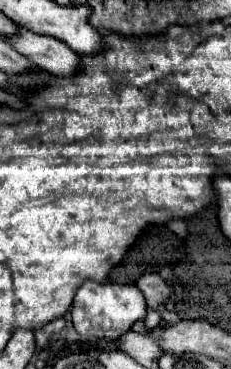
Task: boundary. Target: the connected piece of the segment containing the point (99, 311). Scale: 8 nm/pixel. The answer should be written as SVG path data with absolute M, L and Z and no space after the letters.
M85 281L73 299L71 319L79 335L101 337L101 339L119 339L123 333L131 329L131 325L139 319L145 319L147 303L143 293L135 285L117 285L117 283L93 283Z

